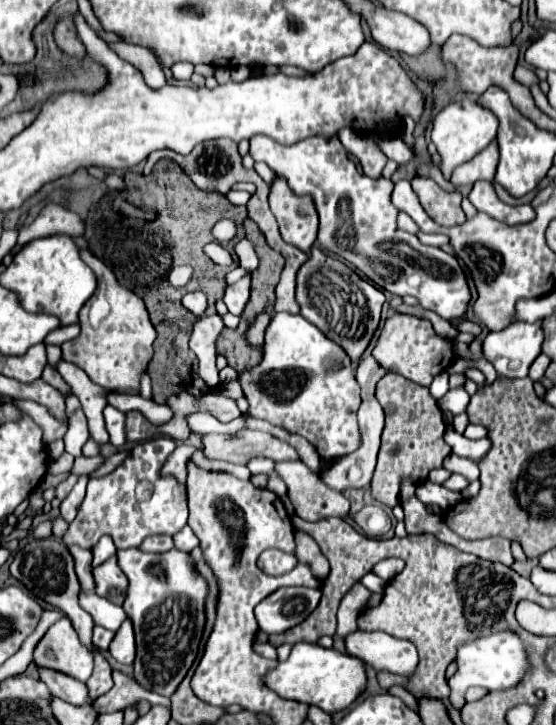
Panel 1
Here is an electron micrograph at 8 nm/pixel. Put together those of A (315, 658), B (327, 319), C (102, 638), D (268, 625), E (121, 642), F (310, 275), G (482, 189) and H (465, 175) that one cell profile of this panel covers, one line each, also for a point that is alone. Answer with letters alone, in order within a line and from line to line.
A
B F
C
D
E
G
H

